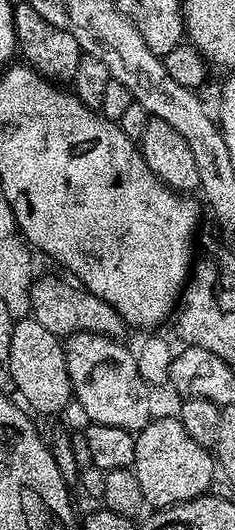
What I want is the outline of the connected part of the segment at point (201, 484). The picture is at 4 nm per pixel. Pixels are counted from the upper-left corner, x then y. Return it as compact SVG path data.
M178 417L152 418L135 435L135 466L143 502L148 508L162 509L208 494L217 475L217 459L208 448L197 445Z

